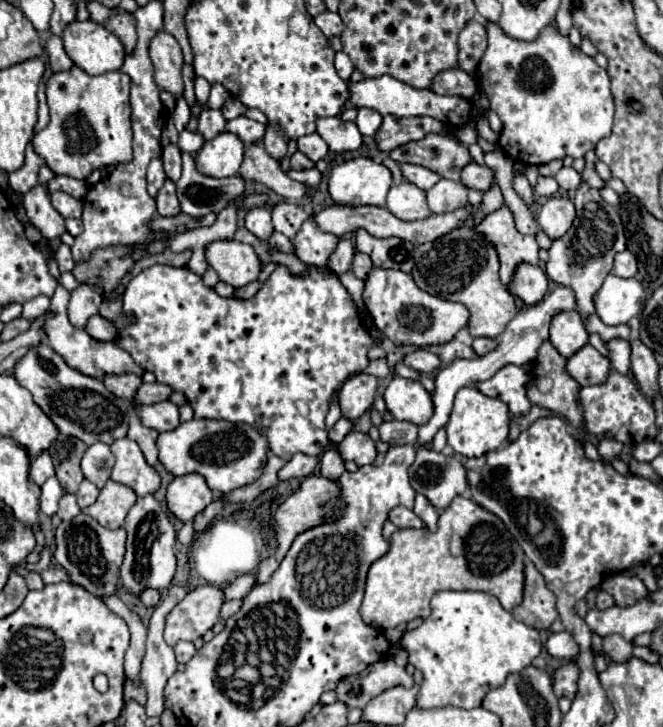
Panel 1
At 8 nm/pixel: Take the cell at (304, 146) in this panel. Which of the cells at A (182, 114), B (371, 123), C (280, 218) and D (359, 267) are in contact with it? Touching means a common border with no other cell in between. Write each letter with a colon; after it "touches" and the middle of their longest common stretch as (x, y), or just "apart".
A: apart
B: apart
C: apart
D: apart

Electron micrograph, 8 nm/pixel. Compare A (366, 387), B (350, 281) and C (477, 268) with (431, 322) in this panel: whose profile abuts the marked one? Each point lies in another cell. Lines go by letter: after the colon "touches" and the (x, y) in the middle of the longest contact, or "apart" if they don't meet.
A: apart
B: touches (361, 295)
C: touches (441, 298)

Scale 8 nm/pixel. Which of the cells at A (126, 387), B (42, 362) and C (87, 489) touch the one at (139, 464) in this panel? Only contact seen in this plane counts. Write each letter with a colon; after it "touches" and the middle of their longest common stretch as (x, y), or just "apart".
A: apart
B: touches (118, 439)
C: apart

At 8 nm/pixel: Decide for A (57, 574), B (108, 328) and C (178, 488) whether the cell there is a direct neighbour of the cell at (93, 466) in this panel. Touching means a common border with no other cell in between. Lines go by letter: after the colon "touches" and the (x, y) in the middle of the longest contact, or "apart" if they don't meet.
A: apart
B: apart
C: apart

